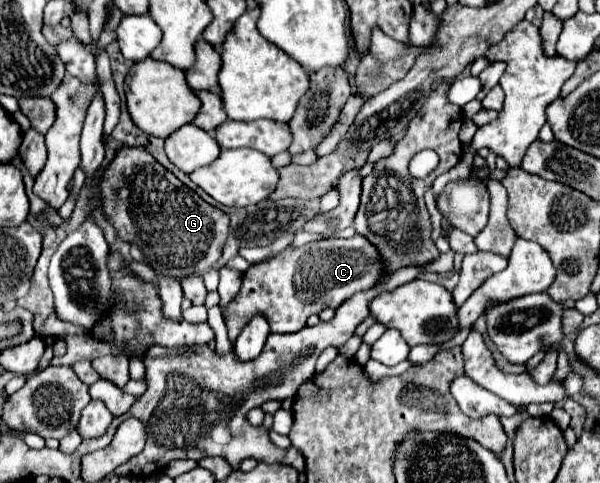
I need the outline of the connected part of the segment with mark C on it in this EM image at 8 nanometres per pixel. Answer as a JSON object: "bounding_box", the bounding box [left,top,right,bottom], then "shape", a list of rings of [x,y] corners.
{"bounding_box":[222,234,380,342],"shape":[[[360,234],[346,240],[330,238],[330,240],[298,246],[298,248],[286,248],[266,262],[252,264],[244,272],[238,296],[226,308],[222,308],[226,328],[228,328],[228,338],[230,342],[234,342],[242,332],[242,328],[246,326],[246,322],[250,322],[256,314],[268,318],[270,334],[298,332],[300,328],[306,326],[308,316],[318,314],[324,308],[338,308],[344,302],[344,298],[350,298],[350,294],[356,294],[356,290],[368,290],[376,286],[376,278],[380,278],[380,258],[376,258],[376,248],[368,244],[368,240]]]}

